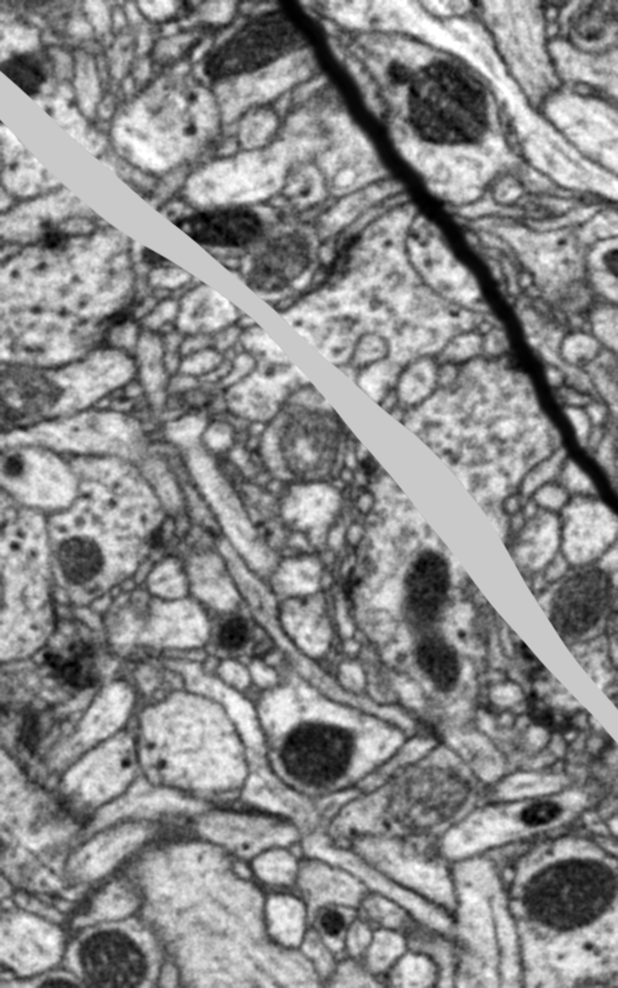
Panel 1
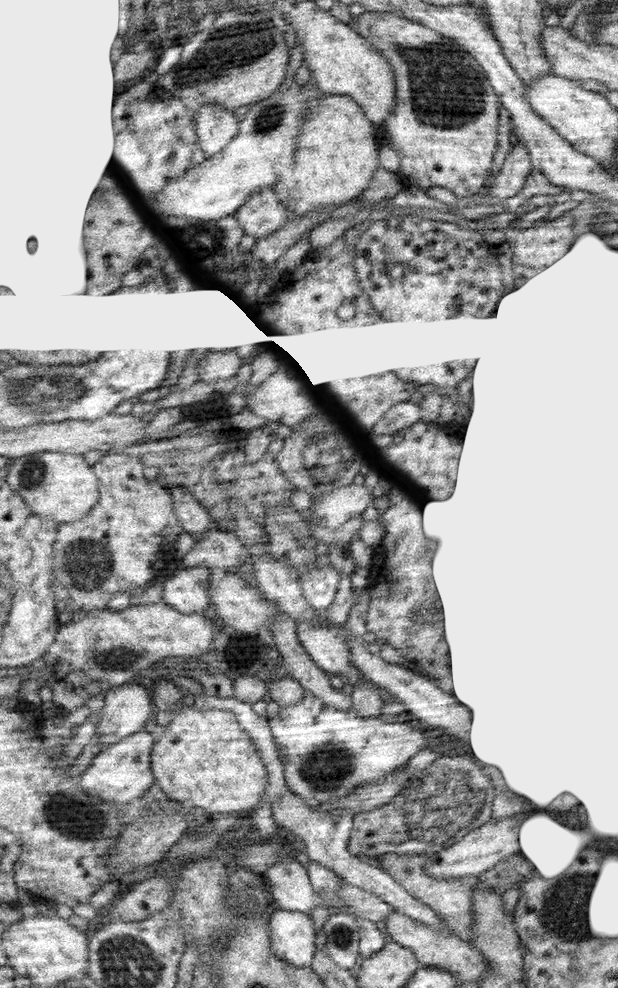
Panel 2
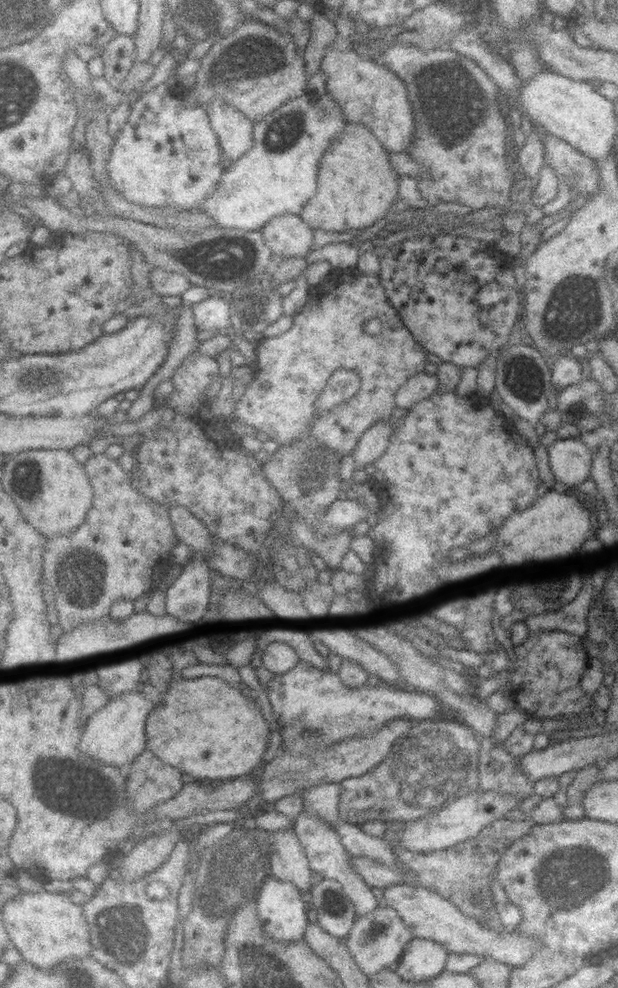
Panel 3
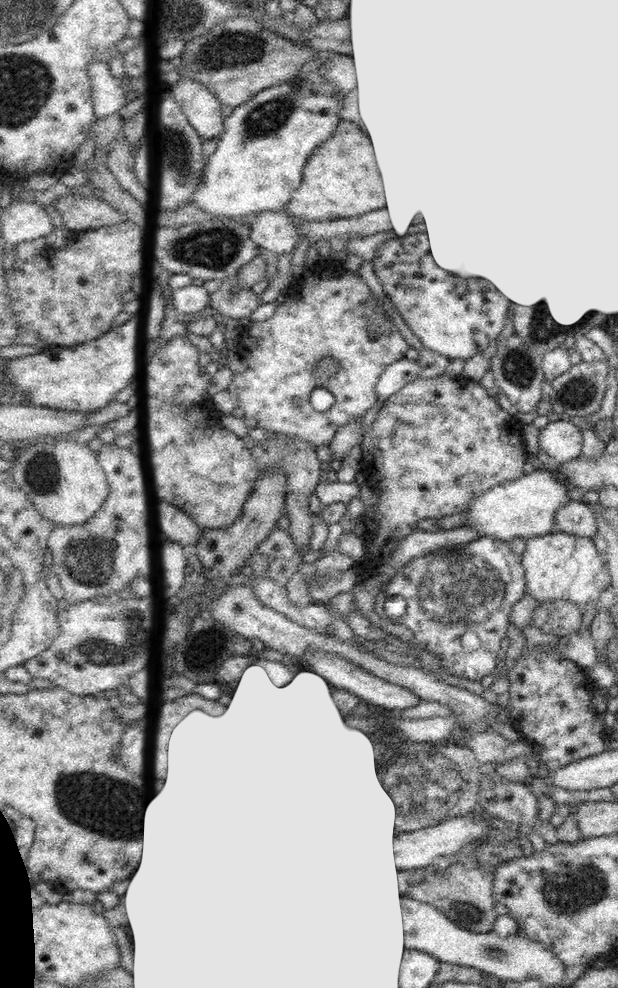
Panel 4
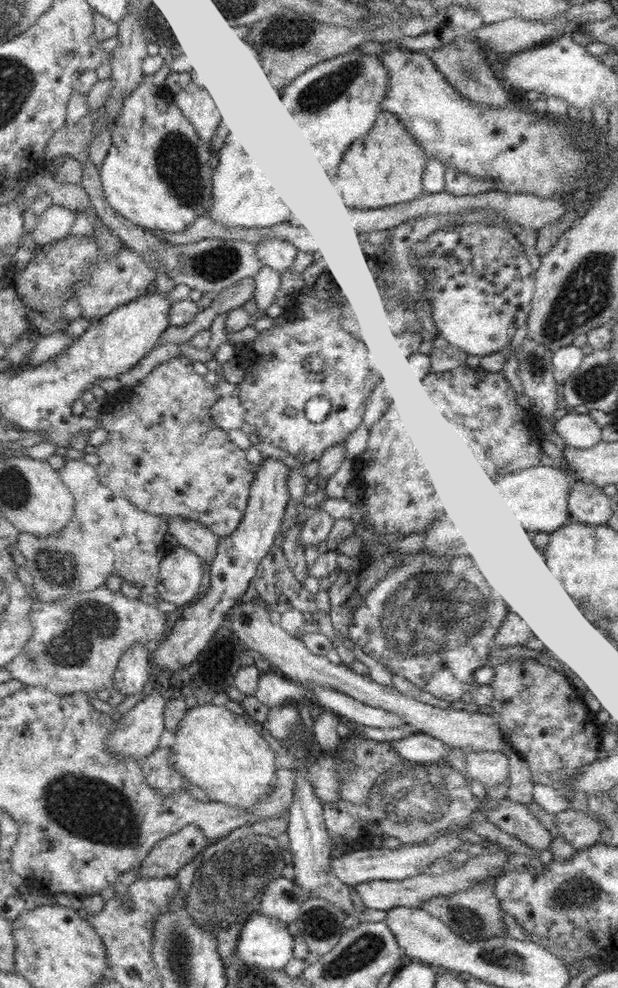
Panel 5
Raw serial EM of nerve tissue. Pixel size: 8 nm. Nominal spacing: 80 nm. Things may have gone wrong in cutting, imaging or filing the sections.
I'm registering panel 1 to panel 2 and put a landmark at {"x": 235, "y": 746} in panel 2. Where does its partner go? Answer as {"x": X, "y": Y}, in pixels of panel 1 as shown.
{"x": 225, "y": 731}

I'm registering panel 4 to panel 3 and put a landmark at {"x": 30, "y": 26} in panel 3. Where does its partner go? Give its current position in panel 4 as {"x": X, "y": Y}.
{"x": 44, "y": 22}

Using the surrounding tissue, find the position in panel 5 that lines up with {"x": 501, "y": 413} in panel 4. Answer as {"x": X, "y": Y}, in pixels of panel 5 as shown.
{"x": 518, "y": 406}

